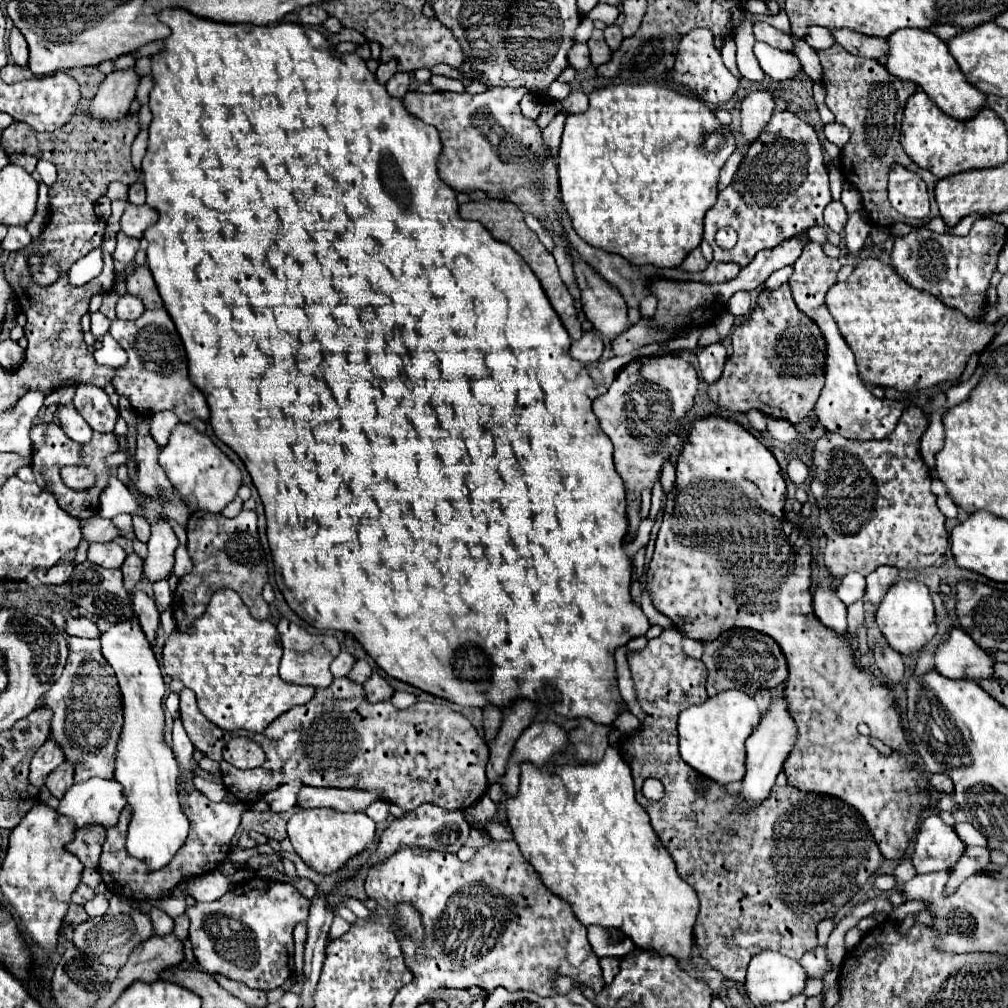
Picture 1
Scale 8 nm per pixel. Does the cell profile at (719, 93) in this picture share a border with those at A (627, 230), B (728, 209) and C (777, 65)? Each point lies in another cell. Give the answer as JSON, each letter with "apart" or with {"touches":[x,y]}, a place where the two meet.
{"A":{"touches":[705,102]},"B":"apart","C":"apart"}

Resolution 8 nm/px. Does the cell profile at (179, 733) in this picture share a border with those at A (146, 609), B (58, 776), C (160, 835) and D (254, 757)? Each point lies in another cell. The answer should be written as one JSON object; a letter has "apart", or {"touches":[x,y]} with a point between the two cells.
{"A":"apart","B":"apart","C":{"touches":[174,755]},"D":"apart"}

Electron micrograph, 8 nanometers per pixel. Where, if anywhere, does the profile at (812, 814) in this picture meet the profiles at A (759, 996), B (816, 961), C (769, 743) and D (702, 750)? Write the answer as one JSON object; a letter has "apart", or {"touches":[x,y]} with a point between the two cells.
{"A":{"touches":[763,950]},"B":{"touches":[807,952]},"C":{"touches":[757,804]},"D":{"touches":[679,748]}}

